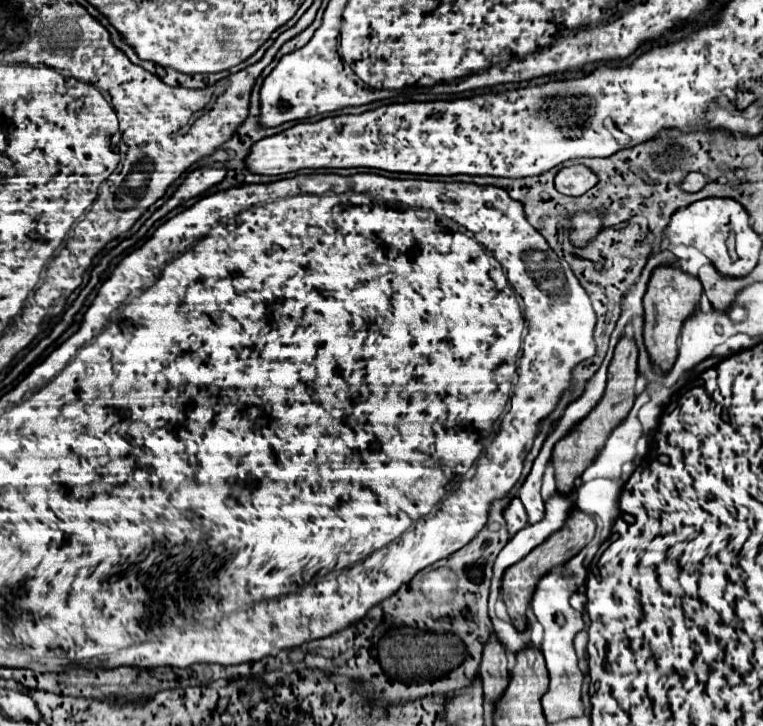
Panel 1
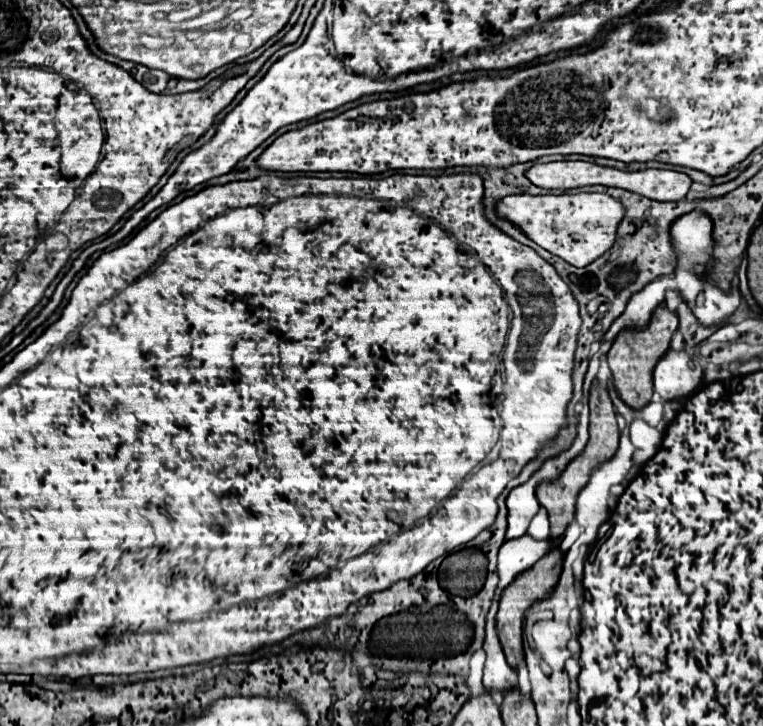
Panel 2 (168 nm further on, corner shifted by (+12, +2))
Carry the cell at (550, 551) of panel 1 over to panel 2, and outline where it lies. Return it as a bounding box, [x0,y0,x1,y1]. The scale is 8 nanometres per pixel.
[497,548,563,670]

